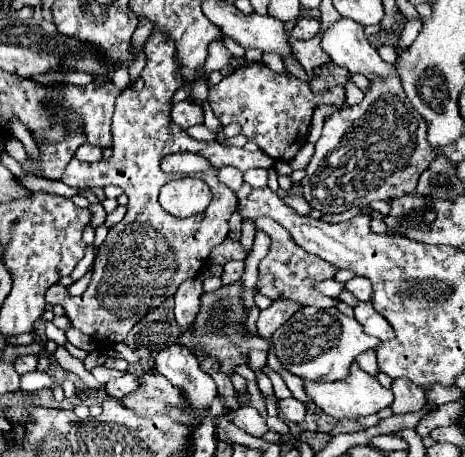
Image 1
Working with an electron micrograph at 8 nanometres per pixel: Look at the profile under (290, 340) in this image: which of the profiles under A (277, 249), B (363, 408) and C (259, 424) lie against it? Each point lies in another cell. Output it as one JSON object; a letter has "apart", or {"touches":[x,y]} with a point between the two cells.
{"A":{"touches":[320,307]},"B":{"touches":[330,380]},"C":"apart"}

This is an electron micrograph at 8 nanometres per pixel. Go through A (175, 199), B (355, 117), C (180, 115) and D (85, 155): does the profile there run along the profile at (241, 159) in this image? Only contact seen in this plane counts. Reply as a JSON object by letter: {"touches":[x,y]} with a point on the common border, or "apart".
{"A":{"touches":[190,215]},"B":"apart","C":{"touches":[173,122]},"D":{"touches":[87,162]}}

